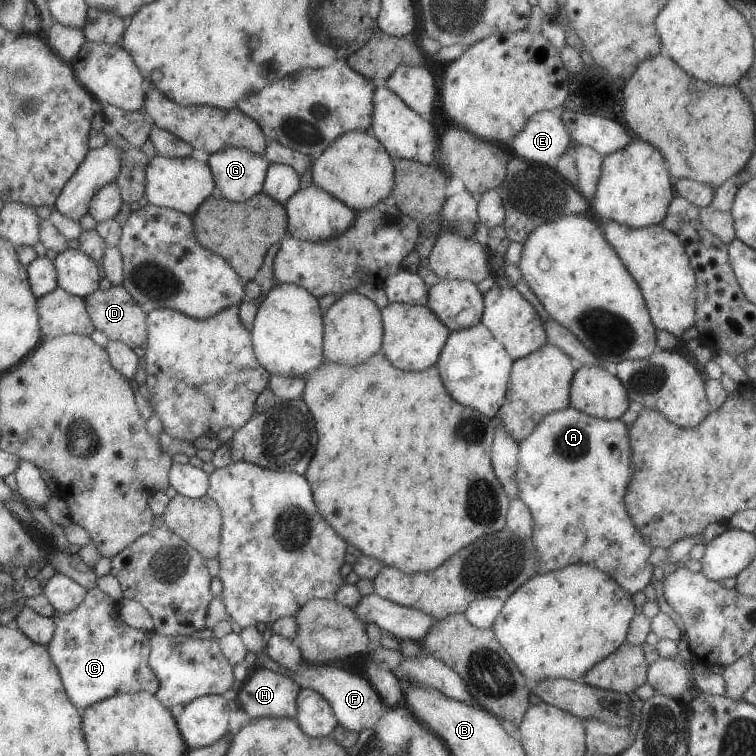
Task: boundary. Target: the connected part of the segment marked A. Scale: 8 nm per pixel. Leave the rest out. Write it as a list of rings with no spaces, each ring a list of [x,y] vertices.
[[[570,406],[546,414],[532,434],[519,443],[519,466],[516,470],[519,499],[528,506],[534,518],[532,543],[538,556],[539,573],[551,572],[568,564],[598,566],[629,594],[643,591],[652,584],[653,566],[649,556],[653,550],[636,530],[624,506],[624,494],[632,480],[629,426],[620,419],[603,420]]]

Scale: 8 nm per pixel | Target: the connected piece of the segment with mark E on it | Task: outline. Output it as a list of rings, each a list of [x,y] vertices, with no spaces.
[[[541,111],[528,118],[524,130],[510,138],[510,147],[518,158],[538,165],[553,166],[570,146],[568,130],[560,117]]]

